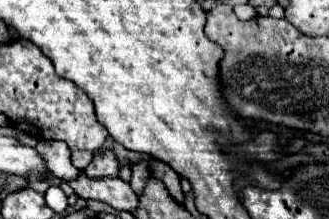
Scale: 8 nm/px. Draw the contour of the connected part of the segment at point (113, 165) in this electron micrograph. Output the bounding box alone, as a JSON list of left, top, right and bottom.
[84,151,120,179]

